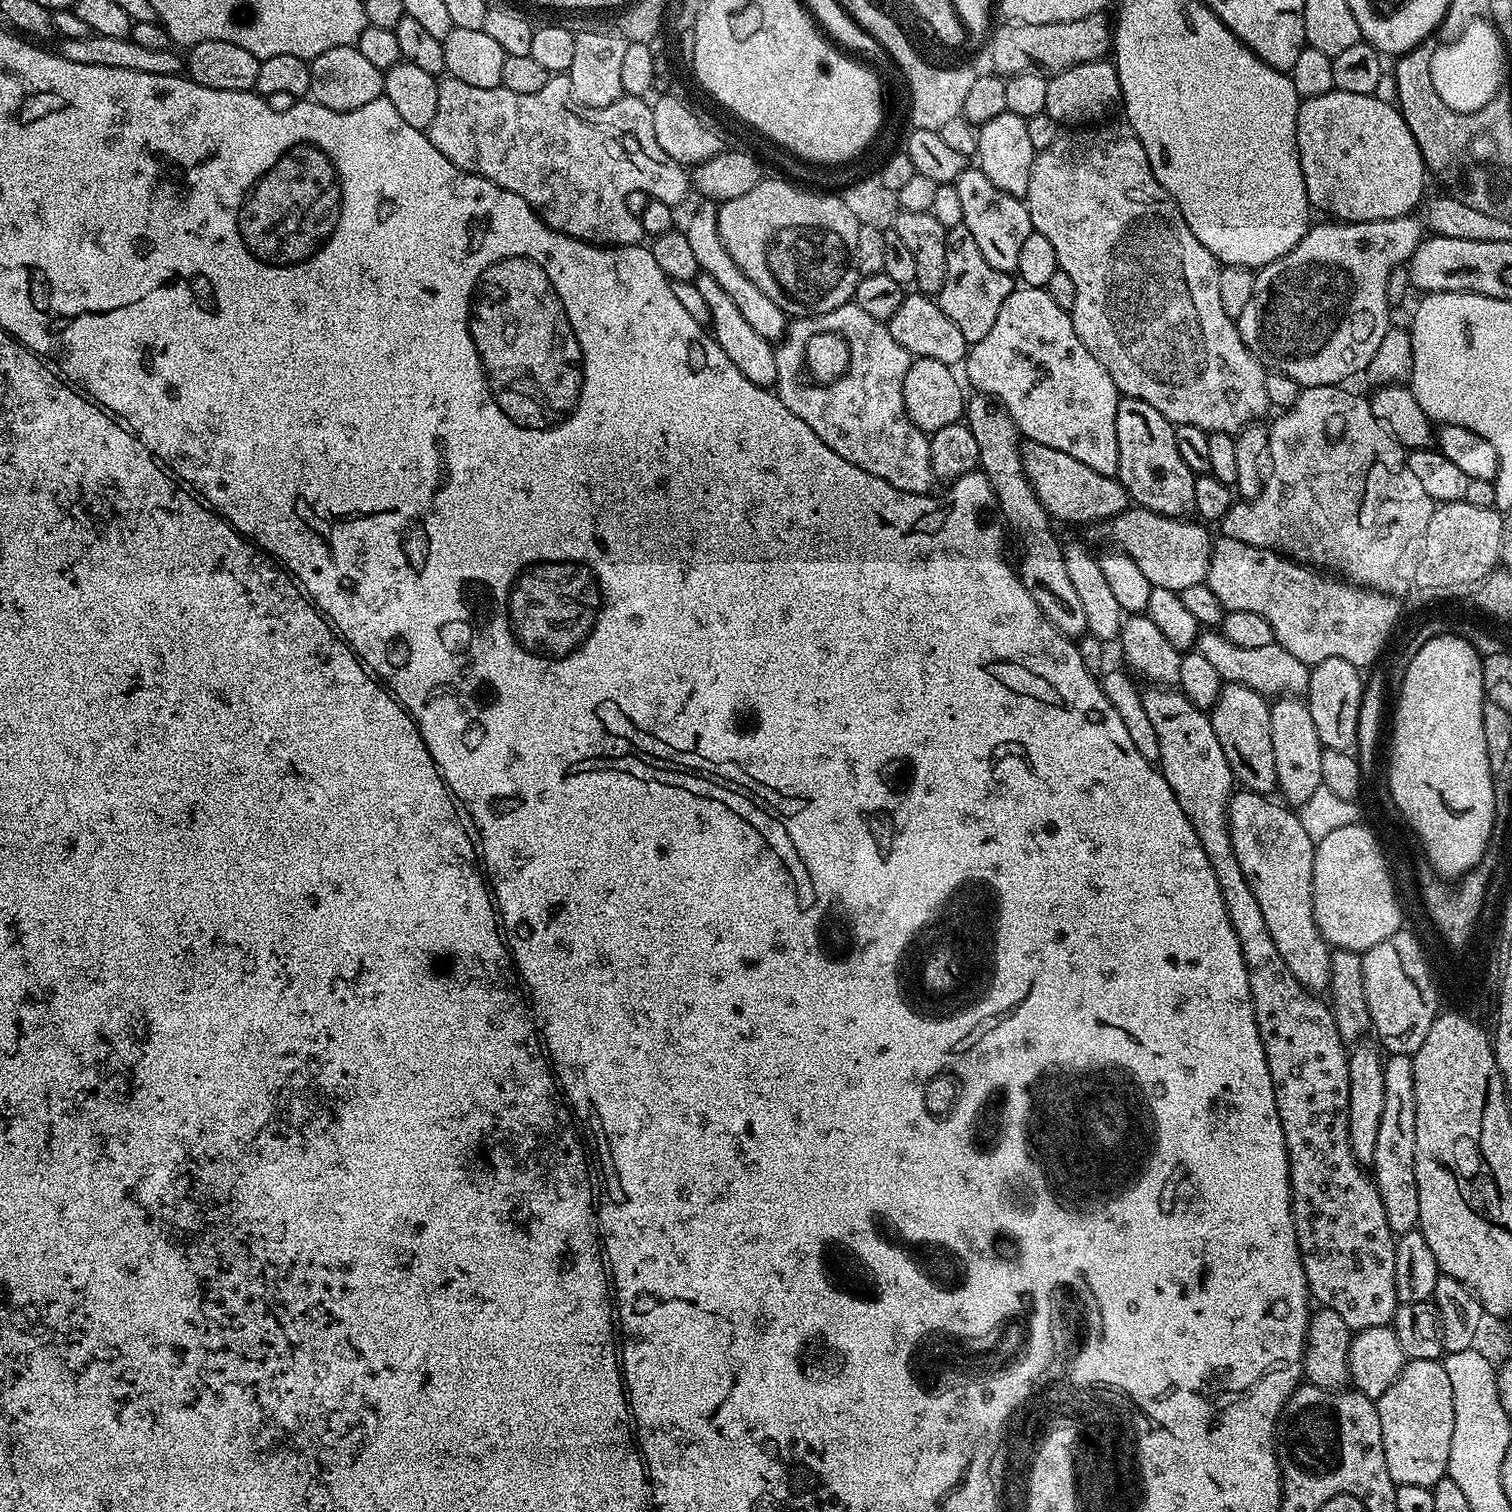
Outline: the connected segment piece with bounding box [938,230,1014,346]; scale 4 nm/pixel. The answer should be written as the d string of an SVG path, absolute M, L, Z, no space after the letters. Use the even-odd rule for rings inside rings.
M952 230L948 233L948 249L946 250L946 282L942 282L942 290L938 293L940 308L958 326L962 338L968 345L982 342L987 332L998 319L998 310L1002 310L1002 302L1010 298L1014 280L1009 273L994 270L986 258L982 258L982 250L974 242L974 237L963 230Z

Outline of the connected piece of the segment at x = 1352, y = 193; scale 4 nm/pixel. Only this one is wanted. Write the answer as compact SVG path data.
M1331 91L1326 94L1318 94L1318 98L1300 101L1298 110L1298 122L1296 123L1296 145L1298 146L1298 158L1302 166L1302 178L1306 182L1306 194L1308 195L1309 205L1320 212L1329 212L1329 217L1335 218L1340 222L1351 222L1361 224L1362 222L1374 222L1375 220L1393 220L1399 216L1407 216L1415 213L1421 207L1425 199L1424 176L1426 169L1424 159L1418 150L1418 142L1414 142L1414 134L1410 134L1410 126L1402 118L1400 109L1395 103L1379 100L1379 95L1373 94L1346 94L1345 92Z

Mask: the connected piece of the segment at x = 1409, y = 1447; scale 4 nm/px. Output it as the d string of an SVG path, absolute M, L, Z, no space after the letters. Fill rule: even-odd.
M1408 1360L1402 1374L1398 1374L1394 1386L1390 1386L1390 1390L1386 1390L1386 1394L1382 1394L1380 1399L1375 1401L1375 1406L1378 1410L1378 1422L1382 1426L1382 1446L1386 1454L1386 1470L1390 1470L1392 1483L1431 1488L1439 1480L1445 1479L1448 1470L1448 1459L1450 1458L1450 1438L1454 1434L1454 1390L1450 1390L1450 1378L1446 1378L1443 1363L1440 1360Z

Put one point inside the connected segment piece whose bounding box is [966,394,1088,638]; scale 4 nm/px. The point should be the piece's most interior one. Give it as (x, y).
(1042, 569)

